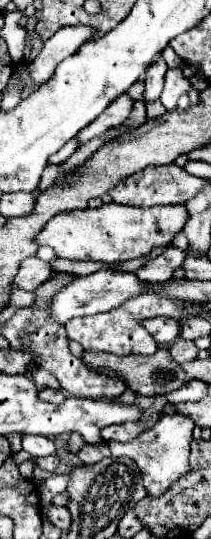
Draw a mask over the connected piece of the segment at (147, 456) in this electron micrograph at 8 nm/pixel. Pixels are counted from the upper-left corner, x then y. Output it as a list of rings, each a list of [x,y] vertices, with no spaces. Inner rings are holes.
[[[171,414],[171,416],[161,416],[159,422],[145,430],[141,436],[137,436],[131,442],[101,442],[101,444],[85,444],[75,456],[79,458],[81,464],[95,464],[101,462],[103,458],[113,458],[113,456],[127,456],[135,460],[143,486],[147,496],[159,498],[175,480],[179,480],[183,474],[189,472],[189,444],[191,444],[191,434],[193,434],[193,420],[189,420],[183,414]]]

